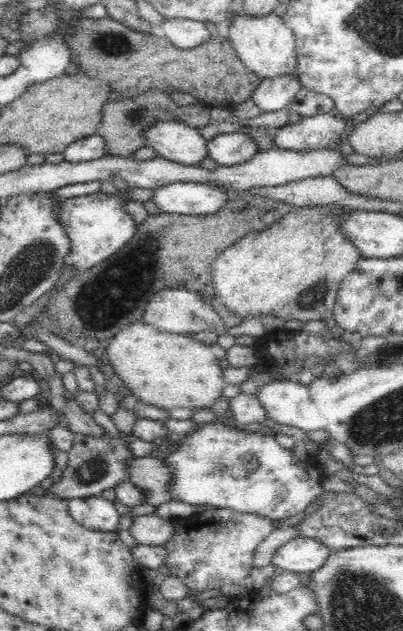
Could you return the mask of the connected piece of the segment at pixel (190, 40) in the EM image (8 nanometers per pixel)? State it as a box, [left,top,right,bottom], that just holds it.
[161,18,211,49]

